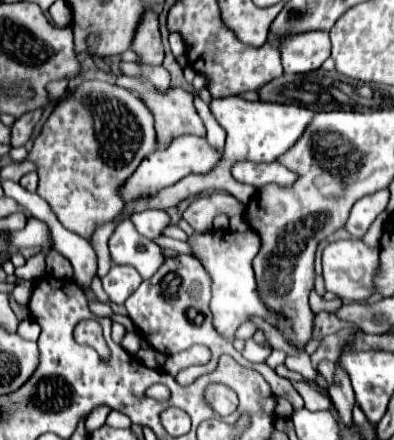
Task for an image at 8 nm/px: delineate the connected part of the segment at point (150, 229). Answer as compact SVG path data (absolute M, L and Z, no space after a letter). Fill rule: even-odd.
M147 209L147 211L139 211L135 215L129 217L131 223L135 225L135 229L147 237L147 239L155 239L161 235L161 231L169 225L169 217L163 211L157 209Z

